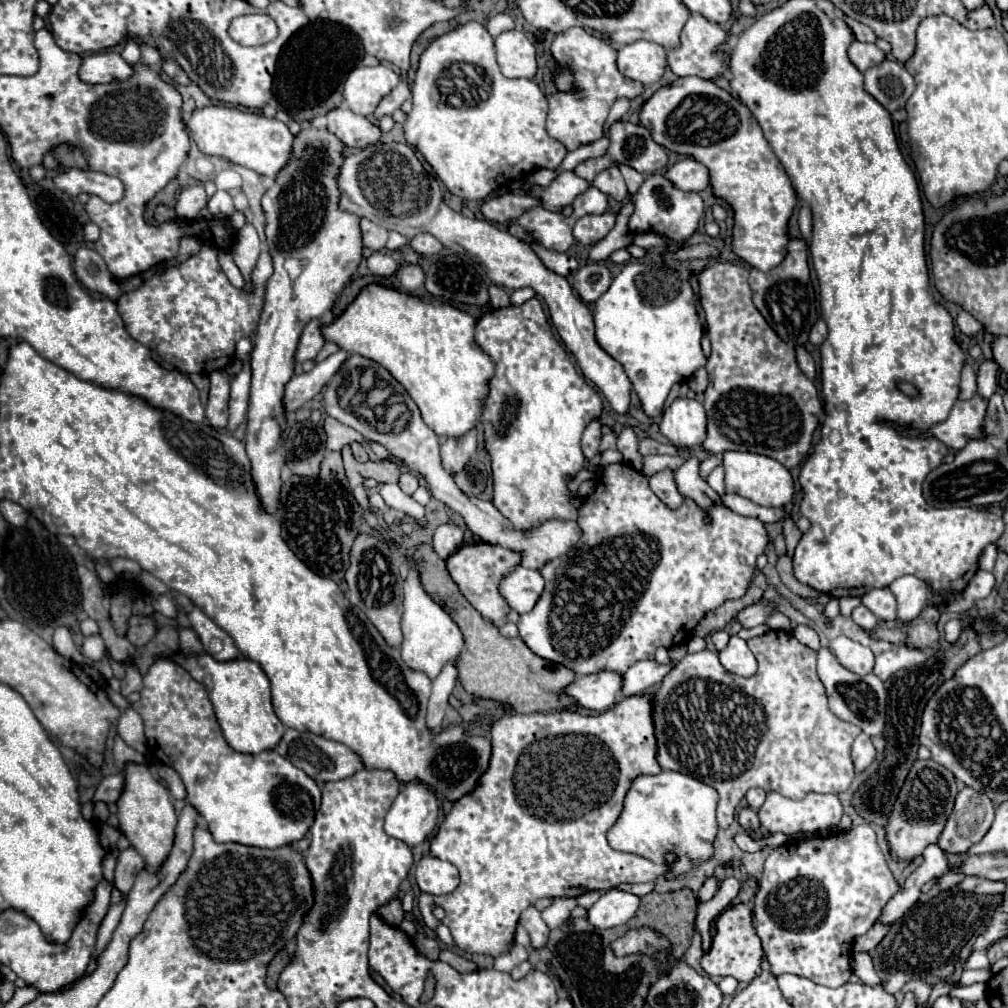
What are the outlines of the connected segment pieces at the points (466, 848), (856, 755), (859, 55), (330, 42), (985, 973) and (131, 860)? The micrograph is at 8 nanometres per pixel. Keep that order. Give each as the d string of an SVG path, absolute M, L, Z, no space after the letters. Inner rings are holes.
M644 693L644 695L626 697L618 705L614 705L612 709L608 709L606 713L600 713L600 715L580 715L580 713L570 711L570 709L558 709L558 711L552 711L552 713L534 713L534 715L512 713L508 717L498 719L494 723L494 727L492 727L494 737L490 739L492 741L492 757L490 757L488 769L480 775L474 791L466 793L464 797L460 797L452 805L452 811L444 817L444 821L438 827L438 833L432 839L432 845L430 845L430 855L434 855L438 859L446 859L446 861L450 861L452 865L458 867L462 883L450 895L442 895L442 897L424 897L424 895L420 895L418 905L420 905L420 911L422 911L424 923L430 929L436 929L438 919L432 915L432 907L442 907L446 911L444 925L448 925L448 929L452 931L452 937L454 937L454 943L458 945L458 949L462 949L466 953L484 953L484 955L498 957L498 955L502 955L502 953L506 953L510 949L520 913L526 907L534 905L534 901L540 899L540 897L578 897L580 893L586 893L586 891L612 889L612 887L616 887L620 883L646 883L646 881L654 881L656 877L660 877L664 873L664 869L676 861L674 853L666 853L664 863L654 863L654 861L644 859L644 857L634 855L634 853L616 851L616 849L610 847L610 843L606 839L608 829L618 821L618 817L622 813L624 799L626 799L628 789L632 787L632 781L636 777L640 777L640 775L656 775L656 773L662 771L662 767L658 763L656 731L654 731L654 719L652 719L654 705L652 703L654 703L654 695Z
M860 733L856 739L854 739L854 745L852 745L852 761L854 761L854 771L856 773L862 773L866 771L872 761L876 759L876 749L870 741L868 735Z
M852 41L848 47L848 57L850 61L864 73L866 69L882 63L886 55L874 45L874 43L862 43L862 41Z
M312 21L300 31L296 31L284 45L276 75L274 75L274 97L292 119L312 121L314 117L326 115L328 111L342 105L342 87L348 73L358 65L362 43L348 27L334 21ZM328 71L328 73L324 73Z
M990 969L966 970L960 983L970 985L970 983L987 983L991 978L993 972Z
M128 847L124 851L120 851L118 855L118 865L116 865L116 873L114 873L114 887L126 897L134 885L136 875L144 869L144 859L142 855L134 849Z

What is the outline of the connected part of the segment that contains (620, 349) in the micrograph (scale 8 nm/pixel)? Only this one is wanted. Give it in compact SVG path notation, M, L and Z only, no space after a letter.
M632 261L614 277L610 289L594 307L596 341L608 355L622 363L648 417L662 415L664 401L674 383L690 379L706 365L700 347L704 327L698 317L690 277L692 269L688 263L644 271L644 265Z

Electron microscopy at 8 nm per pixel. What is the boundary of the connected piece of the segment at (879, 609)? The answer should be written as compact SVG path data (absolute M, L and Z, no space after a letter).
M888 587L872 589L862 597L862 603L878 617L878 619L896 619L896 597Z

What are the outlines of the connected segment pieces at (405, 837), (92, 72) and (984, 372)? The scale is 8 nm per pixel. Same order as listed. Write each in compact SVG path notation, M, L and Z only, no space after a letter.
M414 779L402 785L398 797L386 813L384 829L390 837L414 847L432 833L438 823L438 813L440 807L434 787Z
M94 53L86 55L80 67L80 79L86 83L112 83L126 81L134 75L134 67L122 59L120 53Z
M984 361L978 371L978 395L988 399L996 391L996 371L998 365L994 361Z

